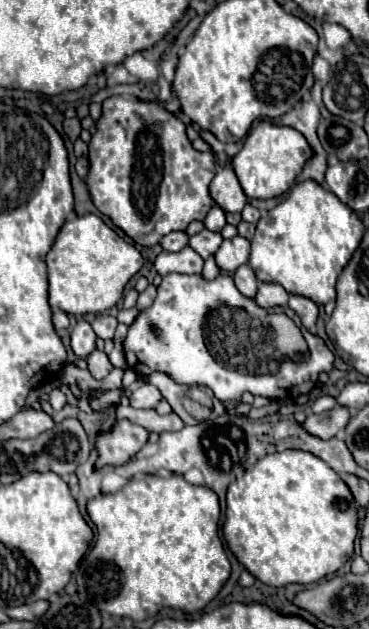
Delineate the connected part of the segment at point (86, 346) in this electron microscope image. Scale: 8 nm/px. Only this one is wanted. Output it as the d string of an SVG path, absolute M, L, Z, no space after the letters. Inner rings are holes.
M80 320L74 326L70 334L70 346L78 358L86 358L96 348L96 334L86 320Z

